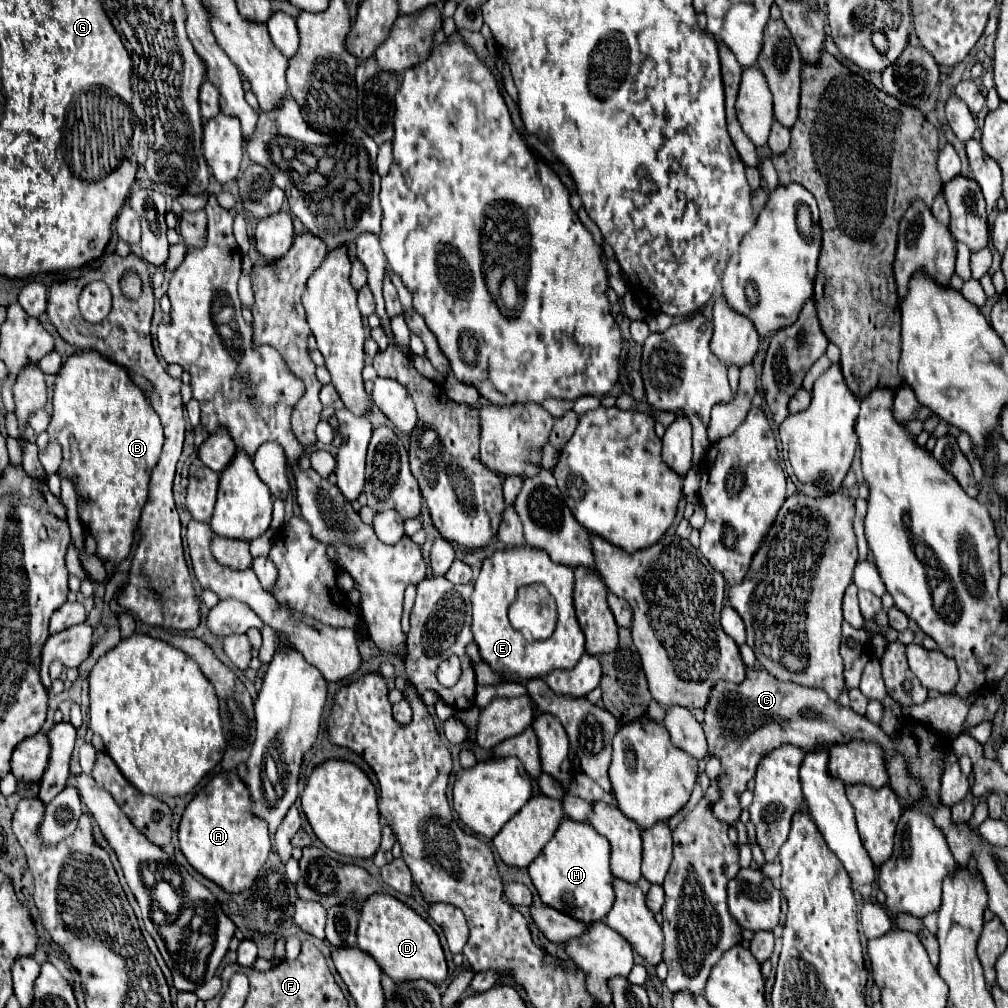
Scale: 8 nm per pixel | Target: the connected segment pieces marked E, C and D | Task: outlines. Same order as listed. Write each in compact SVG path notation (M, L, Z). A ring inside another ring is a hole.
M516 546L516 548L506 548L502 552L494 552L492 558L484 560L480 574L474 582L474 592L472 592L470 600L472 600L472 634L474 634L474 642L478 644L480 656L506 682L522 682L524 684L534 678L544 678L552 670L572 670L576 666L576 662L580 660L580 656L584 654L584 634L580 632L576 612L572 608L572 570L568 566L554 564L544 550ZM528 584L544 584L546 590L554 596L556 606L558 606L558 624L556 624L554 634L548 640L542 640L536 644L528 644L524 640L524 636L518 630L514 630L508 622L508 606L514 602L516 590L520 586L528 586Z
M746 670L742 684L718 684L716 692L710 696L708 708L704 710L702 728L708 738L710 754L718 756L722 762L722 798L714 802L714 816L726 824L738 822L742 812L740 794L746 790L748 780L754 778L758 762L782 744L792 744L806 752L832 744L846 744L850 740L878 744L884 750L890 788L898 794L898 798L902 798L904 808L916 806L926 796L924 786L908 772L908 762L896 752L894 740L884 734L880 726L870 722L866 716L860 716L854 710L830 700L820 688L778 682L764 670Z
M390 894L370 896L361 905L358 923L358 948L370 954L382 972L394 982L406 980L428 980L440 984L446 980L446 958L440 940L432 926L420 918L412 908L392 898Z

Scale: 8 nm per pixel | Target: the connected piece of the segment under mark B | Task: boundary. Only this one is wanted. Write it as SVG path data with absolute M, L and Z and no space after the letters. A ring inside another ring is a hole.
M86 350L70 356L56 374L54 412L48 426L48 436L58 440L62 446L62 464L56 474L74 484L78 496L78 516L84 528L96 540L96 556L102 562L126 560L134 544L134 532L138 528L142 506L148 500L150 476L158 464L164 442L158 414L148 404L144 392L128 378L122 366L104 360L104 356L98 352Z

